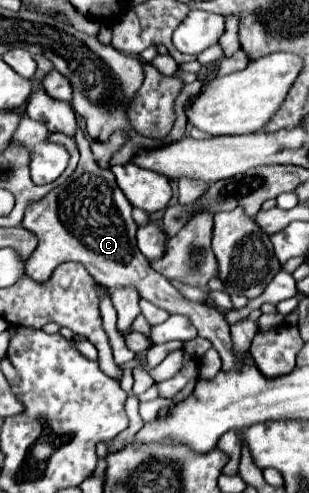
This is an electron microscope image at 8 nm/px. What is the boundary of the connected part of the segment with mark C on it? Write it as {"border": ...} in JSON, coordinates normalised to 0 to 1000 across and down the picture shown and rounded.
{"border":[[[249,258],[243,286],[262,310],[243,351],[210,371],[152,391],[139,404],[100,408],[81,424],[68,456],[113,473],[126,485],[126,497],[107,509],[120,513],[120,521],[87,525],[81,554],[113,570],[146,570],[184,538],[210,529],[243,529],[262,533],[314,574],[333,574],[353,586],[430,578],[450,586],[463,606],[534,627],[547,639],[605,639],[644,680],[676,688],[709,712],[722,728],[722,748],[748,748],[761,740],[761,724],[741,684],[741,655],[728,651],[728,643],[689,623],[670,623],[644,611],[612,611],[528,558],[489,546],[482,529],[443,505],[443,456],[424,440],[424,412],[405,404],[405,396],[392,396],[366,351],[314,339],[288,302],[288,286],[262,258]]]}

